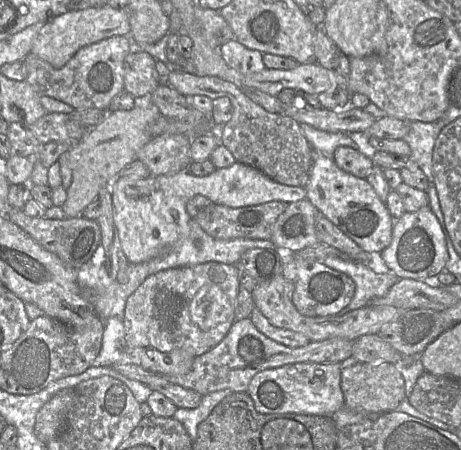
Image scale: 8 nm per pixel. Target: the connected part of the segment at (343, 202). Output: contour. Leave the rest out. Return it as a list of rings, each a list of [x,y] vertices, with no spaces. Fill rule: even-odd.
[[[314,153],[306,198],[364,252],[382,251],[391,243],[394,219],[366,179],[341,170],[333,159]]]

